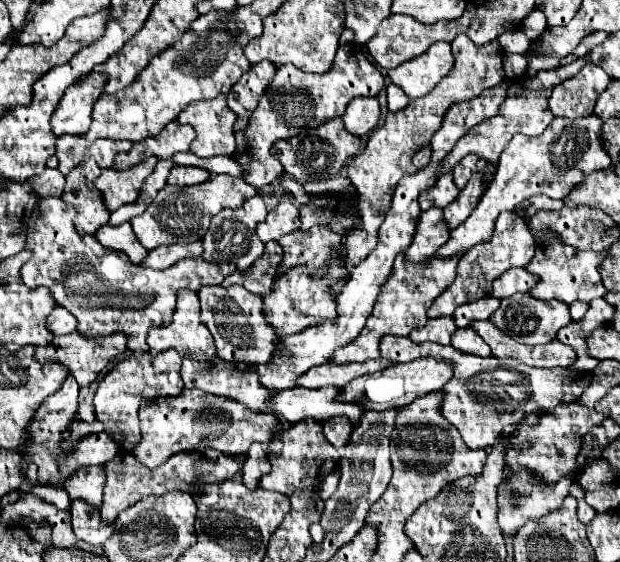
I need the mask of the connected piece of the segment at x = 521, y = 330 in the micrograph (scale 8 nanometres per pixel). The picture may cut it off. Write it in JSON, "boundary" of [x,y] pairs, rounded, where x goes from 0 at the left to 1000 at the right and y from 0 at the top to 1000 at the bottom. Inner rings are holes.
{"boundary":[[[832,521],[806,536],[806,546],[790,564],[790,571],[800,582],[806,582],[816,596],[829,600],[835,610],[871,614],[871,610],[887,610],[897,600],[900,585],[913,582],[923,571],[923,564],[919,564],[916,543],[910,543],[906,536],[868,536],[852,521]]]}

